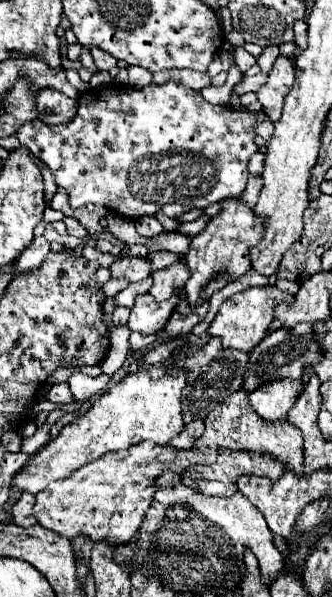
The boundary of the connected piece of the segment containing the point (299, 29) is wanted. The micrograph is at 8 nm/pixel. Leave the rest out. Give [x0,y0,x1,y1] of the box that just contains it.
[294,21,308,49]

